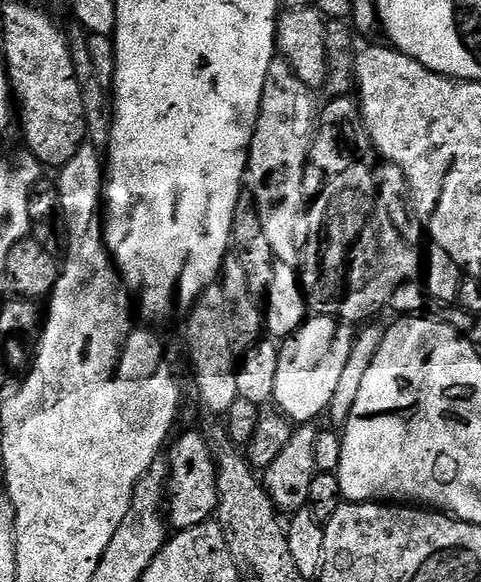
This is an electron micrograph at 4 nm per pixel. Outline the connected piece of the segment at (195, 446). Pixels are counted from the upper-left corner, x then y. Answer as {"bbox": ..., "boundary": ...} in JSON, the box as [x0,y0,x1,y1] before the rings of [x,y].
{"bbox":[166,429,218,531],"boundary":[[[199,429],[188,430],[178,438],[171,443],[167,451],[169,454],[166,454],[166,518],[173,531],[194,528],[209,521],[215,515],[218,504],[216,460],[212,457],[212,448],[208,445],[207,438]]]}

